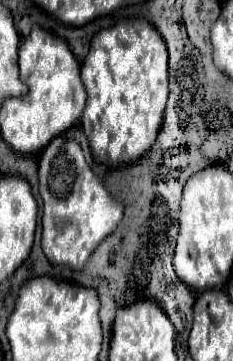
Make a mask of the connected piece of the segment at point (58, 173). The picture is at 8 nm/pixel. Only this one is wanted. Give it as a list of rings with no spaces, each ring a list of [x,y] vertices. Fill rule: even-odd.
[[[56,137],[42,153],[40,153],[40,195],[44,201],[42,213],[42,249],[52,265],[68,265],[72,269],[82,269],[94,249],[116,229],[122,219],[122,203],[114,199],[104,183],[92,173],[90,165],[84,159],[80,145],[72,139]]]

